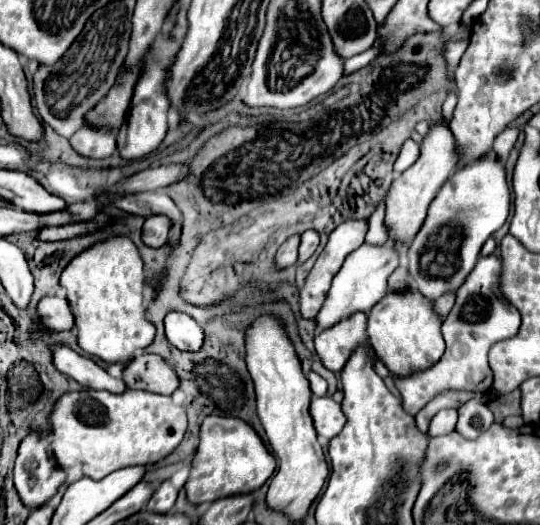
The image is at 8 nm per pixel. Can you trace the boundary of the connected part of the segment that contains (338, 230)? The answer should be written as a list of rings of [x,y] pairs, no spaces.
[[[349,219],[349,221],[343,221],[341,225],[337,225],[333,229],[333,233],[329,235],[329,241],[327,241],[323,253],[319,255],[319,259],[315,261],[315,267],[311,269],[311,273],[307,277],[305,287],[301,287],[301,315],[303,317],[307,317],[307,319],[315,319],[317,317],[317,313],[321,311],[321,305],[327,299],[327,293],[331,289],[331,281],[333,281],[335,273],[341,269],[345,257],[365,241],[367,229],[369,229],[367,219]]]

